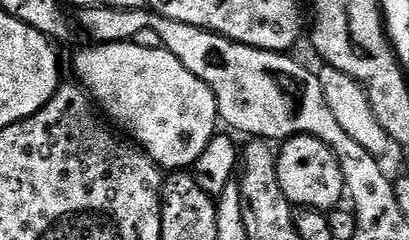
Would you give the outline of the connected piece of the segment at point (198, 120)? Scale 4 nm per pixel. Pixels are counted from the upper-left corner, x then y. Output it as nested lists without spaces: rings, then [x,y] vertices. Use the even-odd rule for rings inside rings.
[[[128,41],[90,45],[75,55],[74,78],[87,90],[96,108],[120,132],[128,131],[123,133],[130,136],[135,146],[140,147],[164,172],[179,173],[194,168],[201,153],[205,153],[205,145],[209,145],[221,123],[215,95],[209,85],[193,77],[193,73],[189,73],[189,69],[185,69],[185,65],[181,65],[173,53],[159,45],[142,47],[141,44],[139,41]]]

